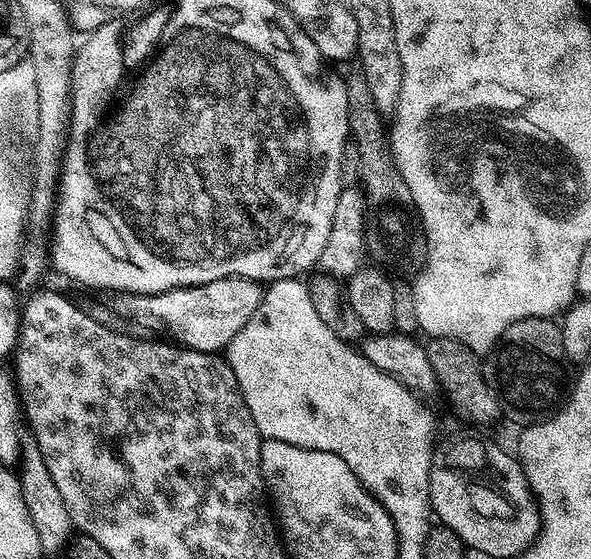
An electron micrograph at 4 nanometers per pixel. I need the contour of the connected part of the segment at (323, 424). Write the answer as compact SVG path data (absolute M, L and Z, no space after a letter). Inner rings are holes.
M303 279L274 280L263 289L263 296L258 302L258 308L249 316L249 320L229 342L226 349L228 365L234 370L236 381L240 387L240 393L244 395L246 406L258 426L261 437L270 440L281 440L287 444L293 444L299 448L309 448L319 452L329 452L342 462L346 462L352 470L355 468L424 468L424 488L430 490L430 474L434 467L434 460L428 457L428 415L433 409L417 393L405 384L399 384L392 376L387 376L382 370L378 370L367 360L363 351L356 352L351 343L340 340L327 321L320 316L314 308L314 302L310 298L310 290Z

